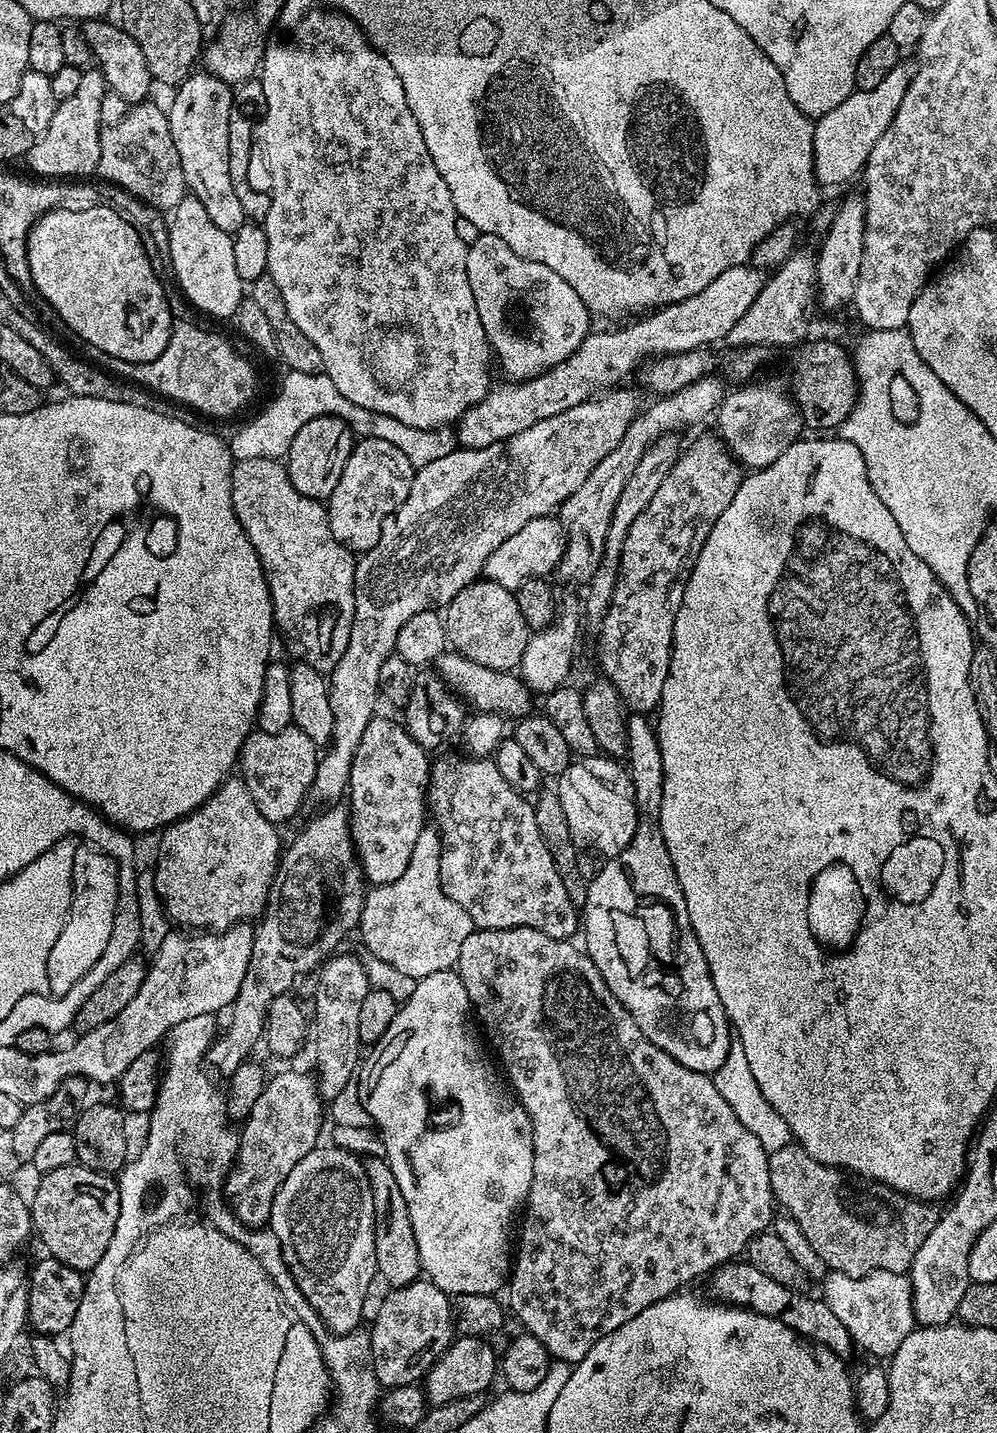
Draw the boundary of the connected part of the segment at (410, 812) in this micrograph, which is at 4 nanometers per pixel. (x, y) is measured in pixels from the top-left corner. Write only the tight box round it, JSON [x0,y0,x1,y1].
[346,714,430,885]

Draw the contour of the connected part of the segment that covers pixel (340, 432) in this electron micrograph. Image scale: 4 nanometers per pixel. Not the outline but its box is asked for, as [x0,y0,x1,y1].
[286,416,354,502]

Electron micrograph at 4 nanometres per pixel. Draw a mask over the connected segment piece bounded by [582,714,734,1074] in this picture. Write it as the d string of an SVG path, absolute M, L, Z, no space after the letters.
M644 714L629 715L627 721L628 755L626 757L626 767L628 777L631 778L632 785L636 791L636 815L638 817L636 829L634 830L634 838L630 842L630 846L626 846L626 850L622 850L622 854L605 859L601 863L604 865L601 866L600 873L588 880L586 902L582 906L582 936L584 932L582 944L588 956L594 962L594 966L598 966L606 986L610 986L614 998L618 998L618 1002L622 1002L624 1009L632 1015L634 1022L638 1022L642 1034L646 1034L646 1038L650 1038L650 1042L654 1042L662 1050L666 1050L666 1054L670 1054L679 1064L686 1066L690 1070L705 1074L715 1074L718 1068L722 1066L722 1062L726 1062L726 1054L732 1045L734 1032L728 1023L728 1015L724 1012L722 1002L718 998L718 990L714 990L712 975L708 969L706 958L702 954L702 946L694 934L694 926L690 926L690 914L686 910L686 898L682 894L682 886L678 882L678 874L674 870L674 862L670 862L670 854L666 850L666 838L662 838L660 807L662 806L662 790L664 789L664 771L662 770L662 750L656 737L656 729L650 723L649 717Z

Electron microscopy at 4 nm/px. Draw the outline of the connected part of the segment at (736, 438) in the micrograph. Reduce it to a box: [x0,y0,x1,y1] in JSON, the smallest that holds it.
[718,382,802,469]

